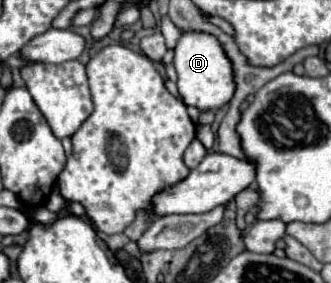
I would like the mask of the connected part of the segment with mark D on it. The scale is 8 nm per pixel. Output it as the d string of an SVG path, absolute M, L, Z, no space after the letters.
M183 32L175 46L175 60L173 66L177 70L177 88L183 96L185 104L197 106L199 110L217 110L235 94L235 80L233 80L233 66L227 58L221 42L207 32Z

